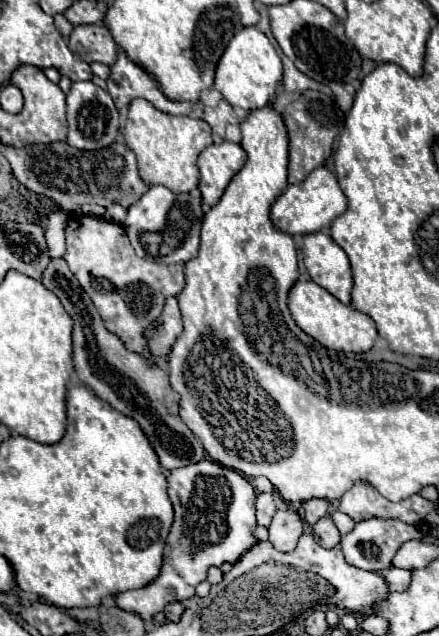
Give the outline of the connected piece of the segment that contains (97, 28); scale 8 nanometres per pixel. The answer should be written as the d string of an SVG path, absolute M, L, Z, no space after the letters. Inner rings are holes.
M103 24L75 26L69 36L69 50L83 62L101 62L113 66L117 60L117 44Z

